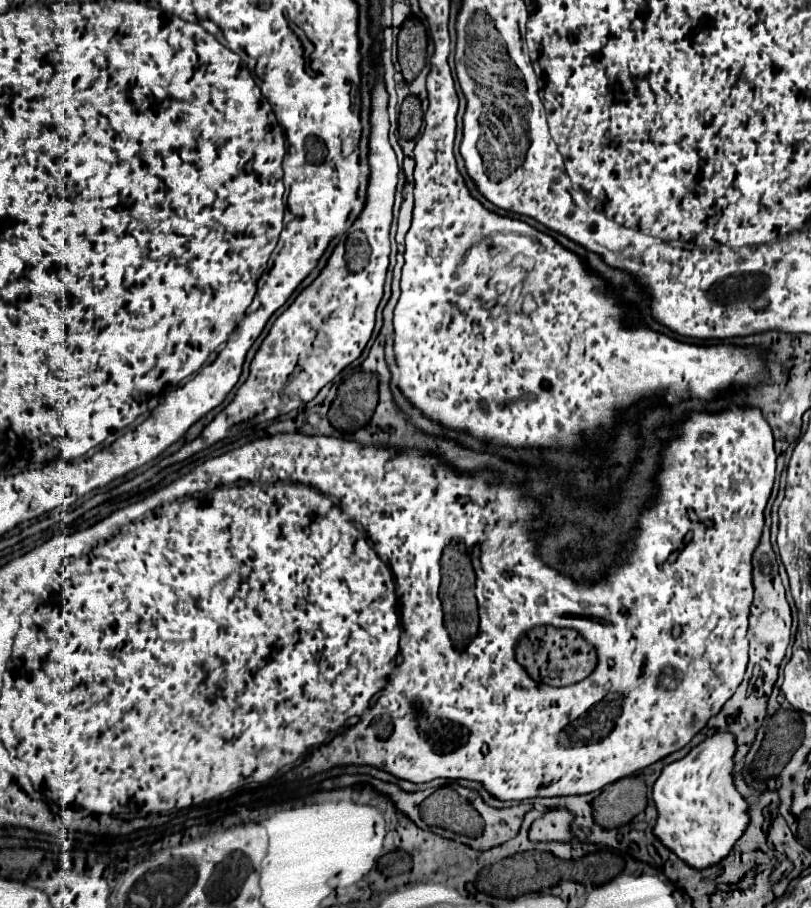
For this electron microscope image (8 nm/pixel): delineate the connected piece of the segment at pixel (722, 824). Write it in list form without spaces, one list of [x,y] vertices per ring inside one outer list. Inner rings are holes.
[[[715,733],[713,737],[707,737],[703,743],[693,747],[683,759],[665,765],[659,779],[653,785],[653,801],[657,807],[657,823],[653,827],[653,835],[693,869],[707,869],[729,857],[733,853],[735,843],[741,839],[751,821],[749,803],[737,791],[733,779],[735,751],[737,741],[733,733]]]

